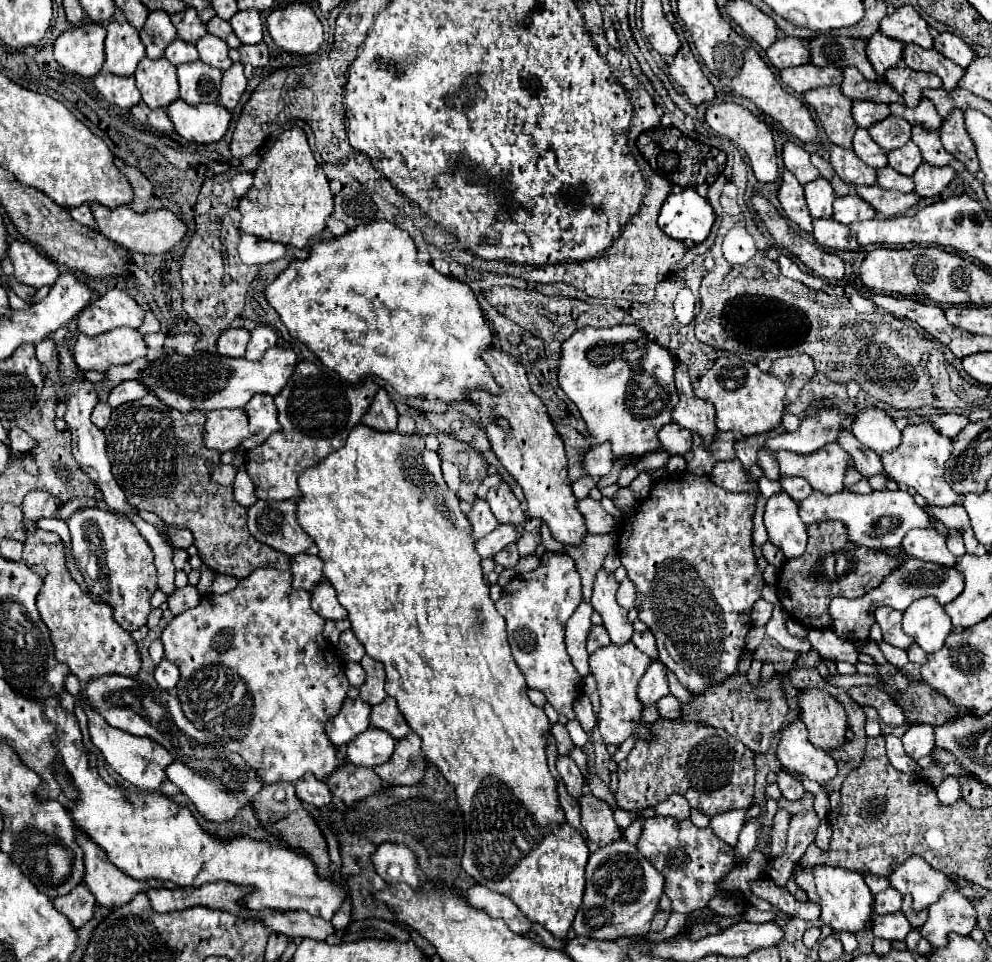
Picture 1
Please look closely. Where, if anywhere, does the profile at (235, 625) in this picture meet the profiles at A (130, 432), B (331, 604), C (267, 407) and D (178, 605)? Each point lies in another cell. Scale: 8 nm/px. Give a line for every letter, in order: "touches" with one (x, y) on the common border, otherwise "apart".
A: touches (263, 568)
B: touches (314, 609)
C: apart
D: touches (189, 608)

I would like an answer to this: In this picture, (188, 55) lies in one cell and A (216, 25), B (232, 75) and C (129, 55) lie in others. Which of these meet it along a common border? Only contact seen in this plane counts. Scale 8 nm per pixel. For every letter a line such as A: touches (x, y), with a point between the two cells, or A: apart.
A: apart
B: apart
C: apart

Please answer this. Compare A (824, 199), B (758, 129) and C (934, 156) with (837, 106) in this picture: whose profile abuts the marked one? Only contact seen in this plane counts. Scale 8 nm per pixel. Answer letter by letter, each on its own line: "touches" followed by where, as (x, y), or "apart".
A: apart
B: apart
C: apart

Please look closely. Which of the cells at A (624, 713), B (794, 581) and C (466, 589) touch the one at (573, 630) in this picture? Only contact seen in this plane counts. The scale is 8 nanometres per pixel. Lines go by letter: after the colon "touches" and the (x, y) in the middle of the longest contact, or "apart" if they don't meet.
A: touches (588, 663)
B: apart
C: apart

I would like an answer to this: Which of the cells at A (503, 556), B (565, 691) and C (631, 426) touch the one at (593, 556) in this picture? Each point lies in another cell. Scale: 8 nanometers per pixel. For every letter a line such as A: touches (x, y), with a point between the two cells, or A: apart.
A: apart
B: touches (577, 571)
C: apart

